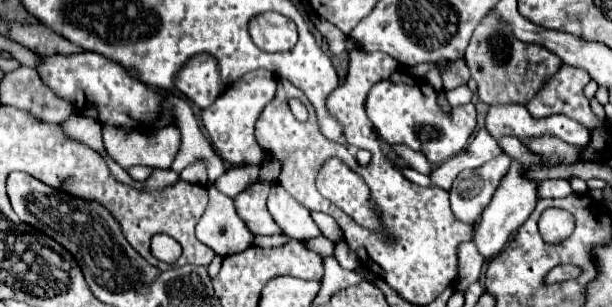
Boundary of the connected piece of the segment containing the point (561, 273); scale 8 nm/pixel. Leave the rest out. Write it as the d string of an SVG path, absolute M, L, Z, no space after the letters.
M561 265L561 267L555 267L549 271L549 275L545 275L545 281L547 283L561 283L561 281L567 281L567 279L575 279L579 277L579 269L573 267L573 265Z

